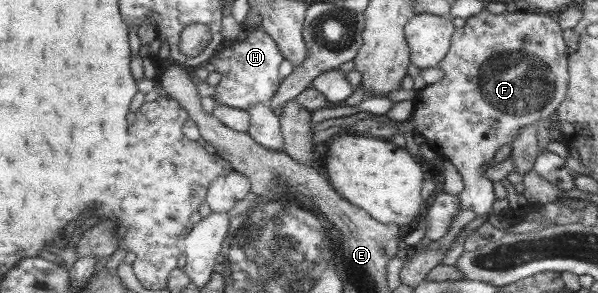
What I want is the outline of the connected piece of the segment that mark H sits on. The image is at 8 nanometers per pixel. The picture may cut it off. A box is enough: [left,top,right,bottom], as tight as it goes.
[208,31,283,111]

